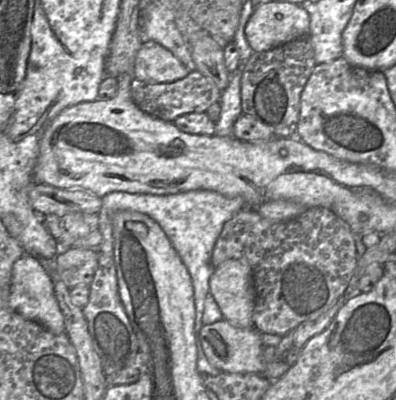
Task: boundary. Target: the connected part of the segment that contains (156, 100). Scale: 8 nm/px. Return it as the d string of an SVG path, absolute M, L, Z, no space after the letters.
M197 70L172 83L149 83L133 79L130 90L132 99L140 110L154 118L172 123L185 114L206 113L212 104L220 101L222 94L211 79Z

